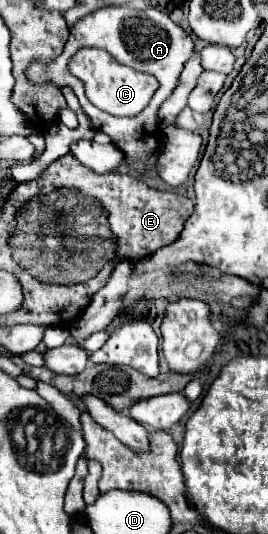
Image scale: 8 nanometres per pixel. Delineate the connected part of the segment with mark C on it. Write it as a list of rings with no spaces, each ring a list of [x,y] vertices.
[[[80,49],[70,59],[70,71],[82,79],[86,87],[86,97],[102,111],[118,117],[132,117],[142,113],[142,109],[148,105],[150,97],[158,89],[158,81],[150,77],[148,73],[138,73],[126,65],[118,65],[106,51],[102,49]]]

